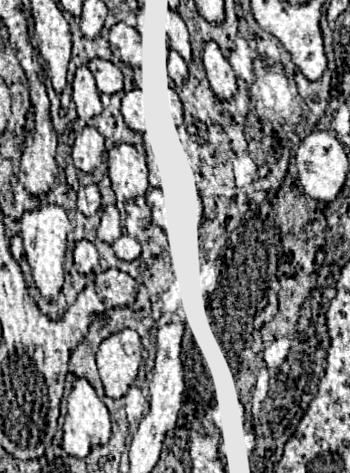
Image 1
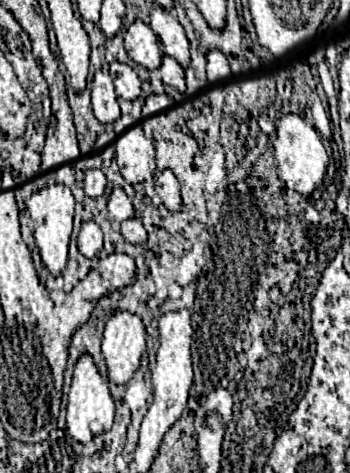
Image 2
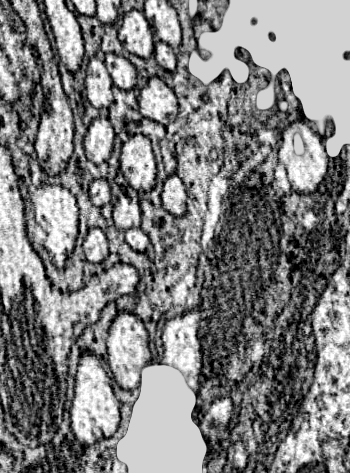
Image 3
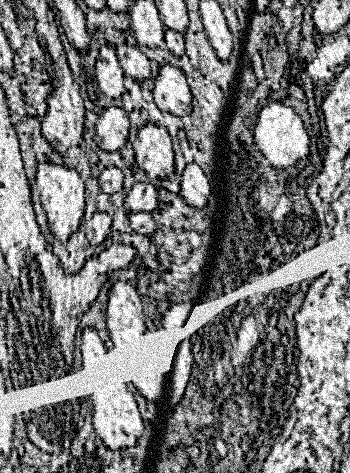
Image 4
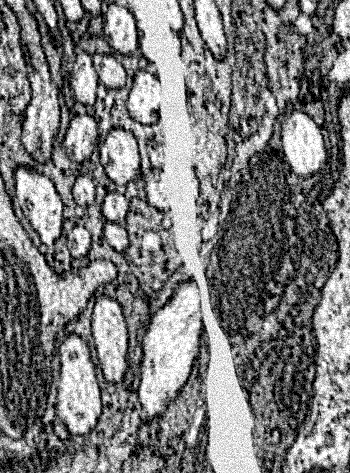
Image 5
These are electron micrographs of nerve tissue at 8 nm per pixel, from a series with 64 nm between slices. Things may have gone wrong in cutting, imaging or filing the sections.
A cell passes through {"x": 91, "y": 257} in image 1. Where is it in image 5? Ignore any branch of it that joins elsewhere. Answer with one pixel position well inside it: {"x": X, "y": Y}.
{"x": 79, "y": 241}

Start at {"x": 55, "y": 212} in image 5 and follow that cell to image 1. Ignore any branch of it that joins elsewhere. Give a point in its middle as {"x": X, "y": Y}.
{"x": 45, "y": 231}

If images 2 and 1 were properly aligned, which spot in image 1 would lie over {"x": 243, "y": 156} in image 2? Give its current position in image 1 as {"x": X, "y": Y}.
{"x": 264, "y": 164}

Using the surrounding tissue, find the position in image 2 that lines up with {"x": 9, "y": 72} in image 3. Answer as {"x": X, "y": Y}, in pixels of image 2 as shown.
{"x": 16, "y": 85}

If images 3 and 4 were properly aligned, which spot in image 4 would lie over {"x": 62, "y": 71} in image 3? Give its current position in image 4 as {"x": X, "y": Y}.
{"x": 71, "y": 64}

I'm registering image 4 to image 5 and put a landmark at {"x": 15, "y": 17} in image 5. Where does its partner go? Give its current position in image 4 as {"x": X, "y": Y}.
{"x": 31, "y": 9}

